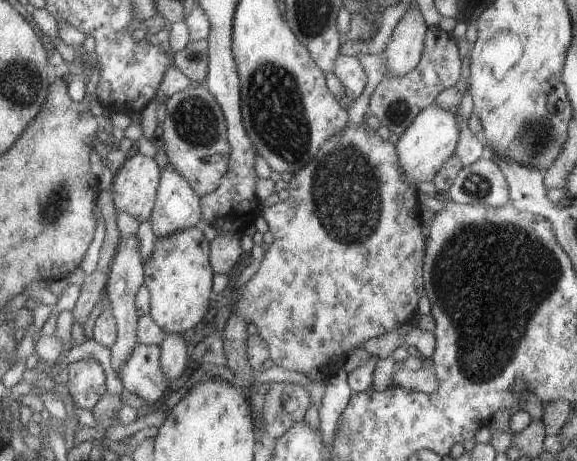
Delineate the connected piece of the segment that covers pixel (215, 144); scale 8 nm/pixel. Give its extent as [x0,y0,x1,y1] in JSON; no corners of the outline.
[159,87,231,196]

